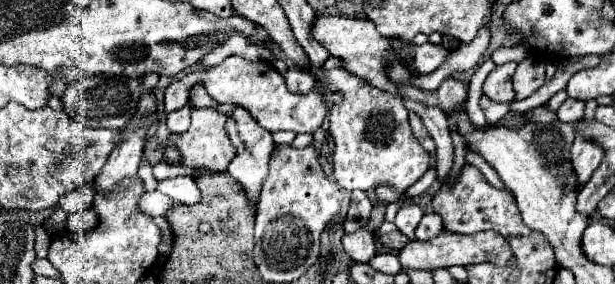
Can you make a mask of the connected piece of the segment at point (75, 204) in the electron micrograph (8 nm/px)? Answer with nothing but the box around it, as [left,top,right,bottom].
[55,184,95,214]

